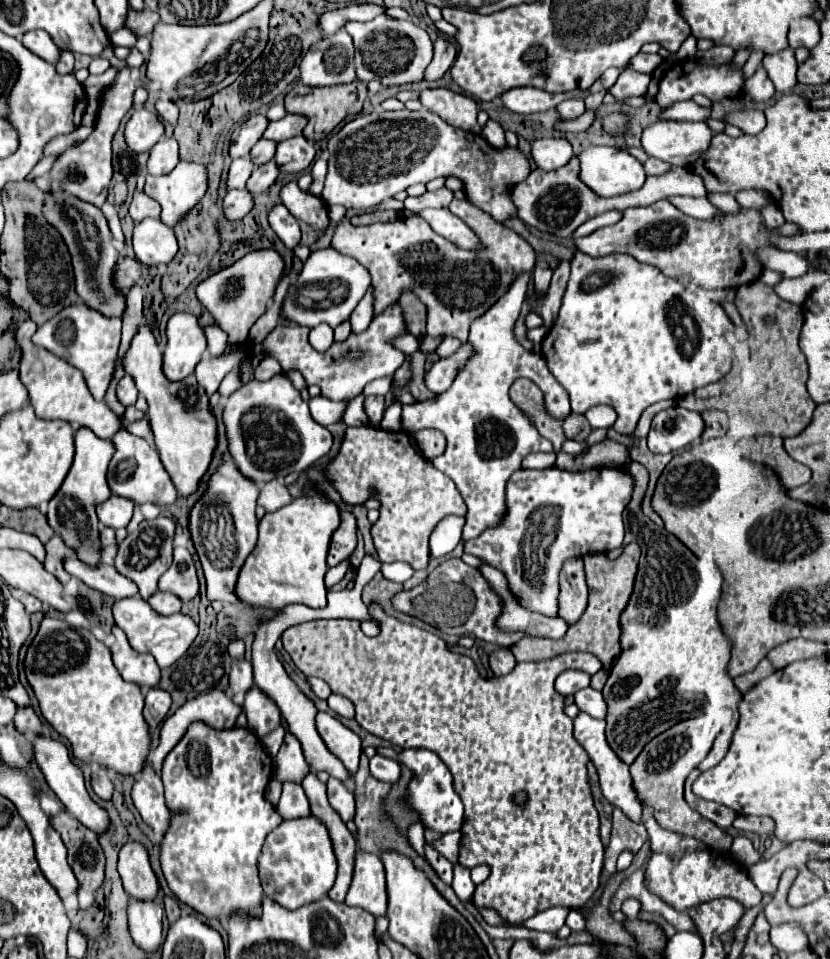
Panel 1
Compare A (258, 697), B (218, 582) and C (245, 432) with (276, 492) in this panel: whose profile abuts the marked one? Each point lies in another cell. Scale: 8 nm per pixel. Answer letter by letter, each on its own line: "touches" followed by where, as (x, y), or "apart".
A: apart
B: touches (258, 495)
C: touches (270, 481)

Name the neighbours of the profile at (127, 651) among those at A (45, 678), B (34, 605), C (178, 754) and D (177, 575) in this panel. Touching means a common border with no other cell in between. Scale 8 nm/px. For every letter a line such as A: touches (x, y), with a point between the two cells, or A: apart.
A: touches (121, 674)
B: apart
C: apart
D: apart

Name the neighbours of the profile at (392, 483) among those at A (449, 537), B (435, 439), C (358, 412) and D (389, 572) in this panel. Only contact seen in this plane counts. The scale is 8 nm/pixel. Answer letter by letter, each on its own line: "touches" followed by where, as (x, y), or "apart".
A: touches (435, 526)
B: touches (419, 448)
C: touches (358, 426)
D: touches (400, 562)

